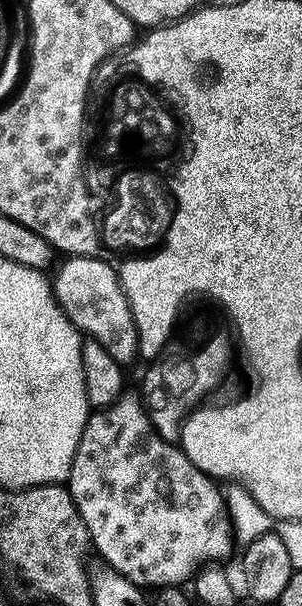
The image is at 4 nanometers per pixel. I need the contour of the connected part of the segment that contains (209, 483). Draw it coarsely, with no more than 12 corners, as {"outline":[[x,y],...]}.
{"outline":[[141,398],[95,410],[68,490],[138,588],[236,548],[223,488]]}

